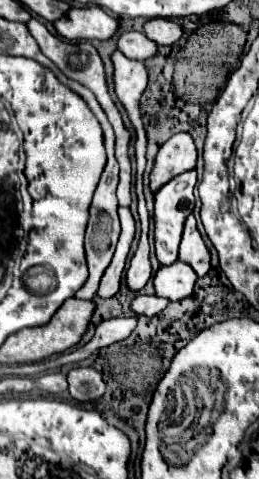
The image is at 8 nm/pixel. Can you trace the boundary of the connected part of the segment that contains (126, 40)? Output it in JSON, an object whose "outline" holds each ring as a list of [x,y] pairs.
{"outline":[[[129,31],[129,33],[123,33],[119,37],[119,43],[117,43],[119,51],[123,51],[127,57],[131,59],[149,59],[157,53],[157,43],[153,43],[151,39],[147,39],[145,33],[141,31]]]}

